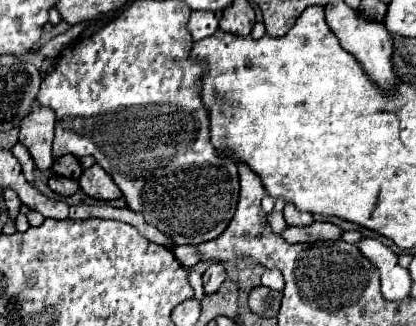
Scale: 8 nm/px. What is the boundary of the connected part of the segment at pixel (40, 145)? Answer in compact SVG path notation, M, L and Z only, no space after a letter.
M35 99L29 115L21 121L19 141L25 143L25 147L33 155L35 167L41 171L51 169L53 165L53 155L51 155L53 129L55 129L55 113L49 107L43 107Z

